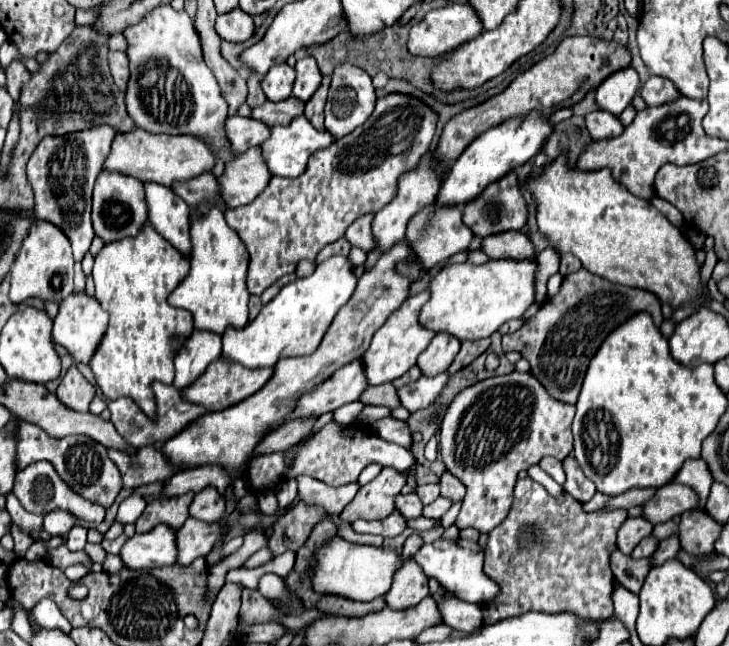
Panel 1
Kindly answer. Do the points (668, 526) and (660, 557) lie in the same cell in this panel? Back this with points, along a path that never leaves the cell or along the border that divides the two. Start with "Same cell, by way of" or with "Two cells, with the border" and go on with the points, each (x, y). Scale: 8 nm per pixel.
Two cells, with the border (658, 542), (661, 542), (664, 538), (669, 537), (669, 535), (679, 534)

